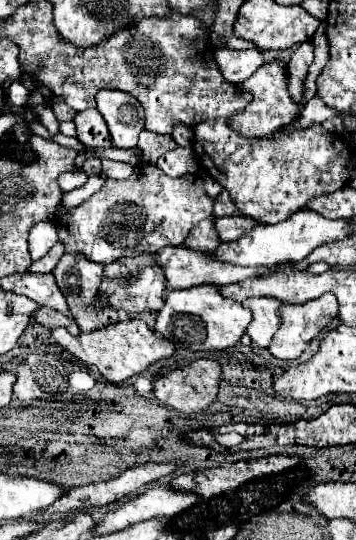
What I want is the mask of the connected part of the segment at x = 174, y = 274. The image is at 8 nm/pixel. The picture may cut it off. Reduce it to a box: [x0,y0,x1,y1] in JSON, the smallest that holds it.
[156,246,278,288]

